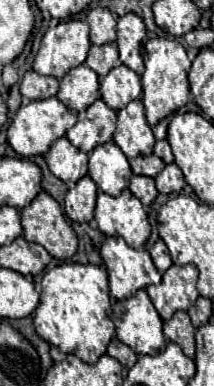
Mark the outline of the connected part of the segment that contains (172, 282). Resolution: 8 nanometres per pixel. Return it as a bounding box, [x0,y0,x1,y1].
[146,264,198,320]

